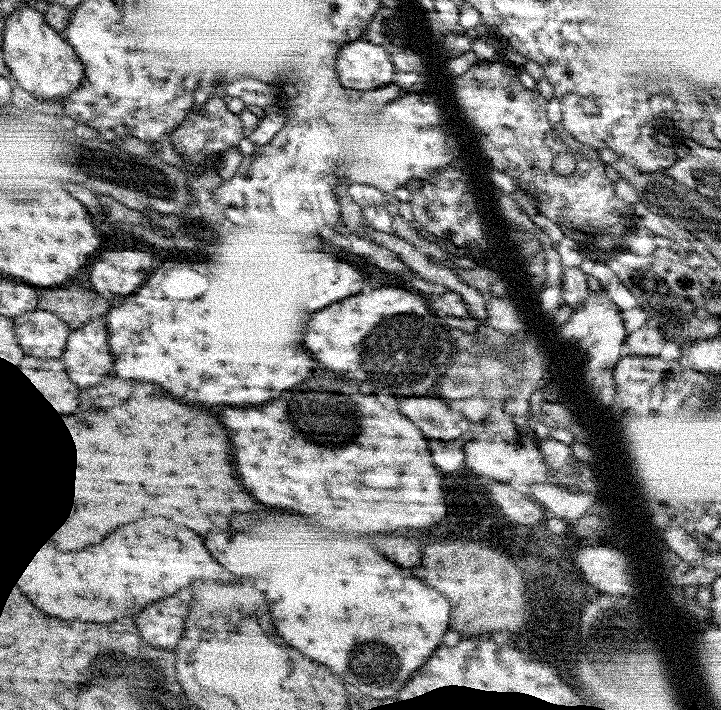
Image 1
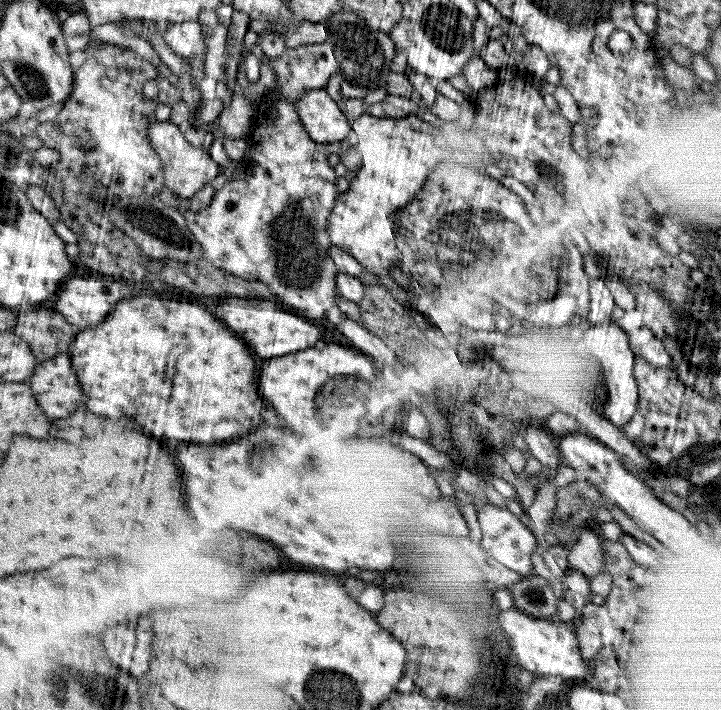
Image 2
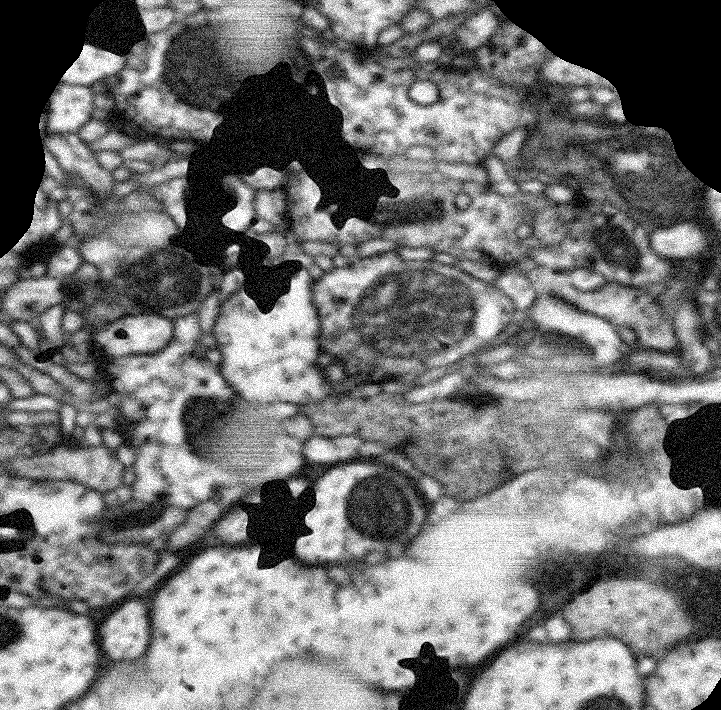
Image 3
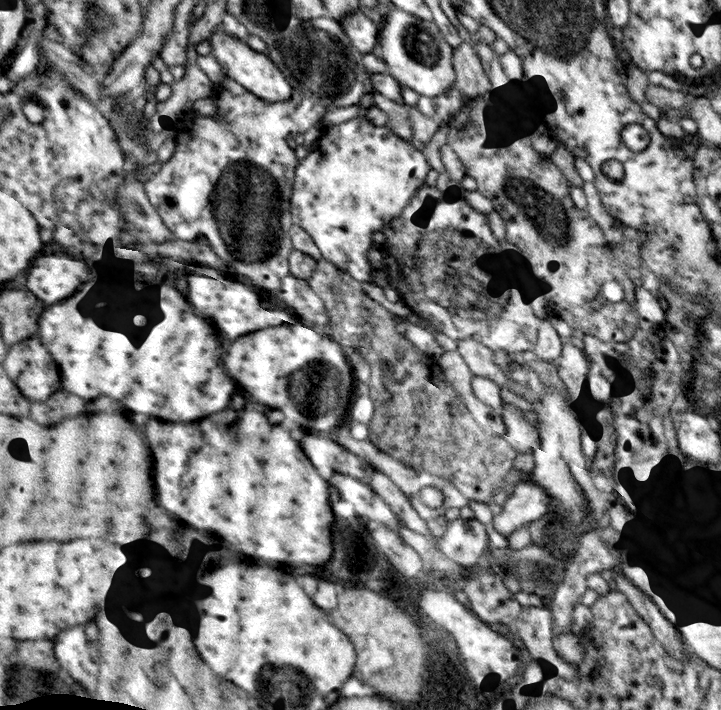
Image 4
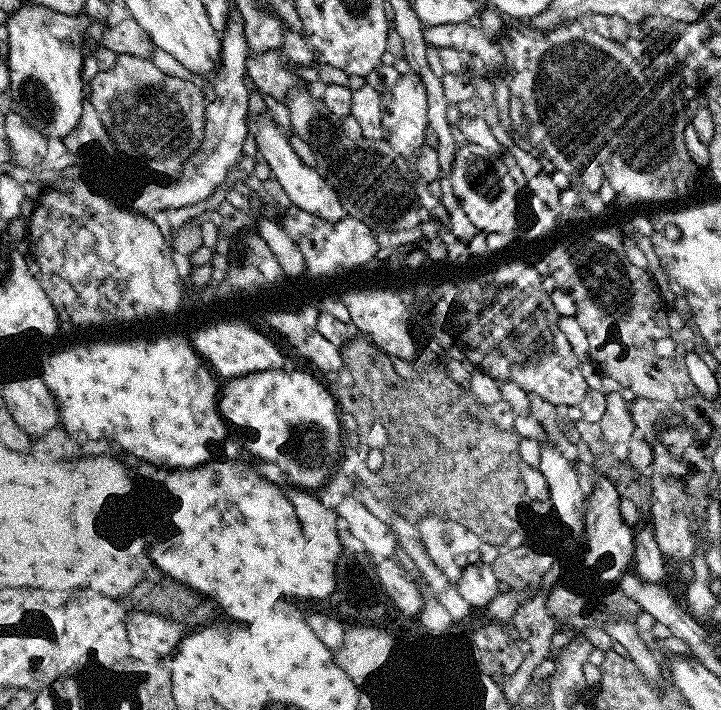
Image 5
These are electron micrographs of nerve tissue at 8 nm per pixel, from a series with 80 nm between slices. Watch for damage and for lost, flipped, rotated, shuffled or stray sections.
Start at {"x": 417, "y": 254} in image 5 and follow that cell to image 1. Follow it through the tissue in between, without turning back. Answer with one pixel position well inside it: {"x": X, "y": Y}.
{"x": 420, "y": 134}

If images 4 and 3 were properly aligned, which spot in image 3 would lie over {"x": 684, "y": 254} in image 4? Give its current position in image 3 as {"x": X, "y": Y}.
{"x": 542, "y": 131}

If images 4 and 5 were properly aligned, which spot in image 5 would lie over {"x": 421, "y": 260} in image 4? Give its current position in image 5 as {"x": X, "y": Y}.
{"x": 475, "y": 305}

